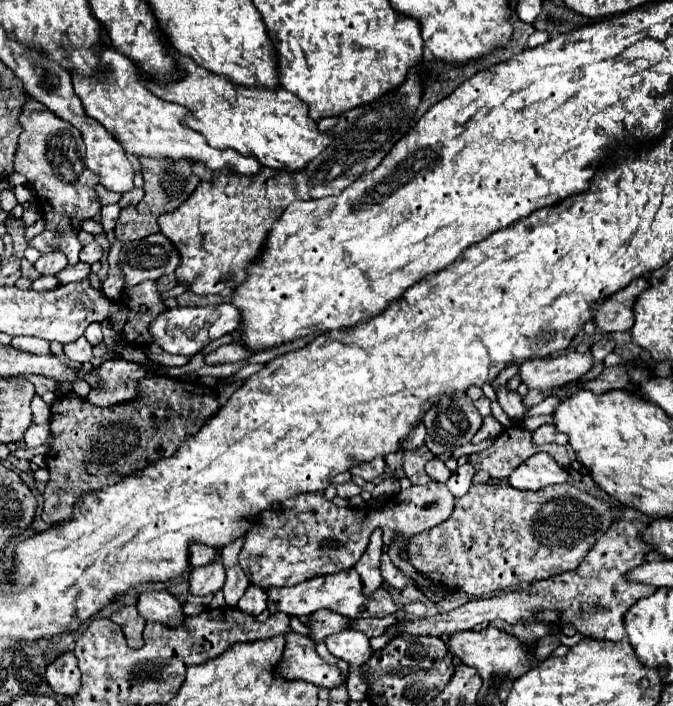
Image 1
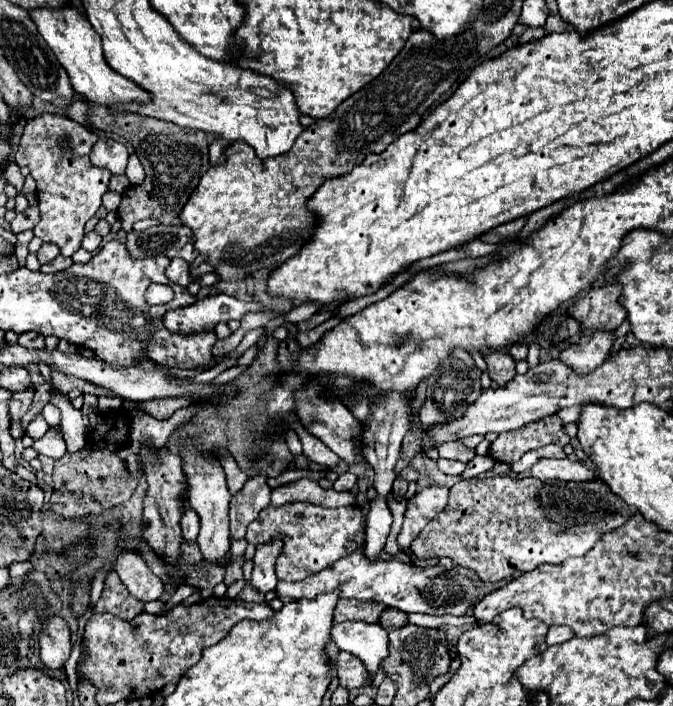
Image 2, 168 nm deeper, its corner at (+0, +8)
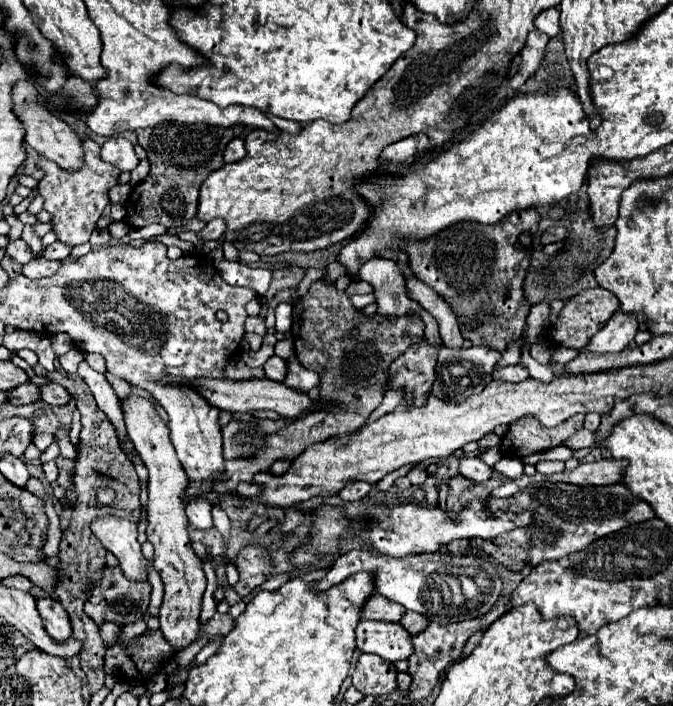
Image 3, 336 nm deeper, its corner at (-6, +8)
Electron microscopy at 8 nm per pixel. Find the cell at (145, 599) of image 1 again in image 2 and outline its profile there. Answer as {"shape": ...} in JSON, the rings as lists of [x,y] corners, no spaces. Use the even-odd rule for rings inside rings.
{"shape":[[[128,552],[120,556],[116,564],[116,572],[120,580],[126,584],[128,592],[144,604],[158,600],[164,594],[164,582],[156,574],[152,574],[152,570],[146,566],[140,554]]]}

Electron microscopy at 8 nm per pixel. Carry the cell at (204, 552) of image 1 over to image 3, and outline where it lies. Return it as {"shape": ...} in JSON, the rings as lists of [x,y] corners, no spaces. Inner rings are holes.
{"shape":[[[194,496],[186,504],[186,516],[198,530],[212,528],[212,514],[210,514],[210,498],[208,496]]]}

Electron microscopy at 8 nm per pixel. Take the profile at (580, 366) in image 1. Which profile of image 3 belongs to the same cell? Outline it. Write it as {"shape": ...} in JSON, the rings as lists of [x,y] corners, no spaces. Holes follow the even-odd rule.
{"shape":[[[614,312],[604,328],[590,340],[586,350],[606,354],[606,352],[622,352],[636,336],[638,320],[628,312]]]}

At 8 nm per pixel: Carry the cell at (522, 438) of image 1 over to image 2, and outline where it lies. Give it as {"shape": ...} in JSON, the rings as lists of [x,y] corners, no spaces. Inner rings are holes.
{"shape":[[[556,415],[538,420],[536,424],[526,424],[524,428],[518,428],[516,432],[502,432],[488,450],[488,456],[496,462],[512,464],[516,462],[524,452],[546,446],[546,444],[558,444],[565,447],[570,442],[566,436],[562,422]]]}

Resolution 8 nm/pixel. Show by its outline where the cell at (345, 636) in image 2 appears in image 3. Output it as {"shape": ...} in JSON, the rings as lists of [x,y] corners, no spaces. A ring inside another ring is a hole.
{"shape":[[[360,620],[356,626],[356,644],[362,652],[378,654],[388,662],[408,660],[414,646],[412,636],[396,622]]]}

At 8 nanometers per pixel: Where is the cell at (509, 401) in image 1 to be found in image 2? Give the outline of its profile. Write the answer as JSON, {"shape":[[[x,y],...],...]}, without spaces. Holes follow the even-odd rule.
{"shape":[[[486,352],[488,356],[486,362],[488,362],[488,374],[490,378],[498,384],[498,386],[504,386],[508,384],[514,376],[516,376],[516,362],[510,358],[508,352]]]}

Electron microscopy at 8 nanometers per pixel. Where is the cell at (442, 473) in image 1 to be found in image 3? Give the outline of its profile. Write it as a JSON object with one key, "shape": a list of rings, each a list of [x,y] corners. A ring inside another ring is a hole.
{"shape":[[[472,456],[472,458],[462,458],[460,460],[460,476],[470,478],[474,482],[486,482],[492,476],[492,468],[486,466],[480,458]]]}

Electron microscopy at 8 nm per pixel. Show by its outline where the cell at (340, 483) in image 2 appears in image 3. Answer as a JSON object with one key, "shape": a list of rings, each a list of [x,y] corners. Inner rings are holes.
{"shape":[[[350,482],[346,484],[338,496],[344,500],[344,502],[354,502],[354,500],[362,500],[364,496],[368,496],[372,490],[372,484],[366,484],[366,482]]]}

